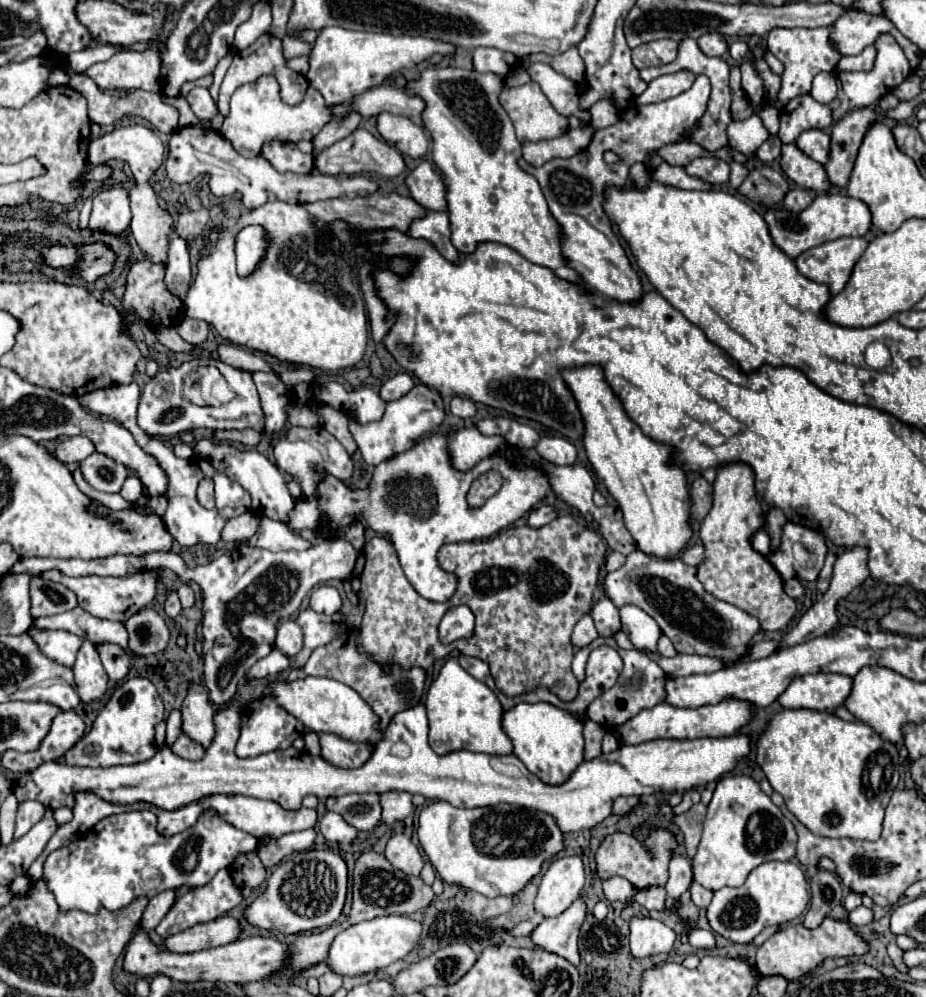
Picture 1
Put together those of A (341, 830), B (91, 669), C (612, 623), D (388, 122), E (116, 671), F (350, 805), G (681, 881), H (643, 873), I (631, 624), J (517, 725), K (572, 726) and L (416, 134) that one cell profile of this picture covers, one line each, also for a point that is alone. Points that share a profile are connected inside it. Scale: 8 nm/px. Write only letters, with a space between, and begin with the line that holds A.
A
B
C
D L
E
F
G
H
I
J K

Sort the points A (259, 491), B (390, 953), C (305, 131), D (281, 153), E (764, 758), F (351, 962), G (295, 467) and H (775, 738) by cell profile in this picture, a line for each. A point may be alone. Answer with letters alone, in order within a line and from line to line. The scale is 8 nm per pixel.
A
B F
C
D
E H
G

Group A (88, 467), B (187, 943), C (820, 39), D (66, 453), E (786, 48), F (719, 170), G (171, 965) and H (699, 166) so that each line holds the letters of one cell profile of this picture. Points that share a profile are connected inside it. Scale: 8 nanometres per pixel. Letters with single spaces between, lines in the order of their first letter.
A
B
C E
D
F H
G

